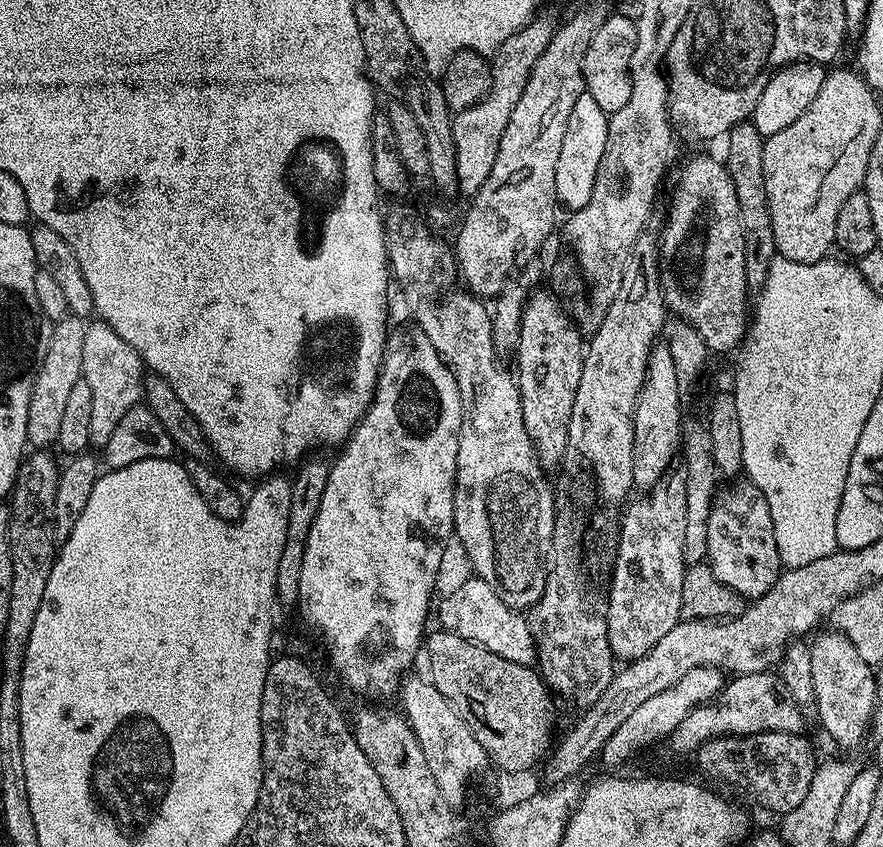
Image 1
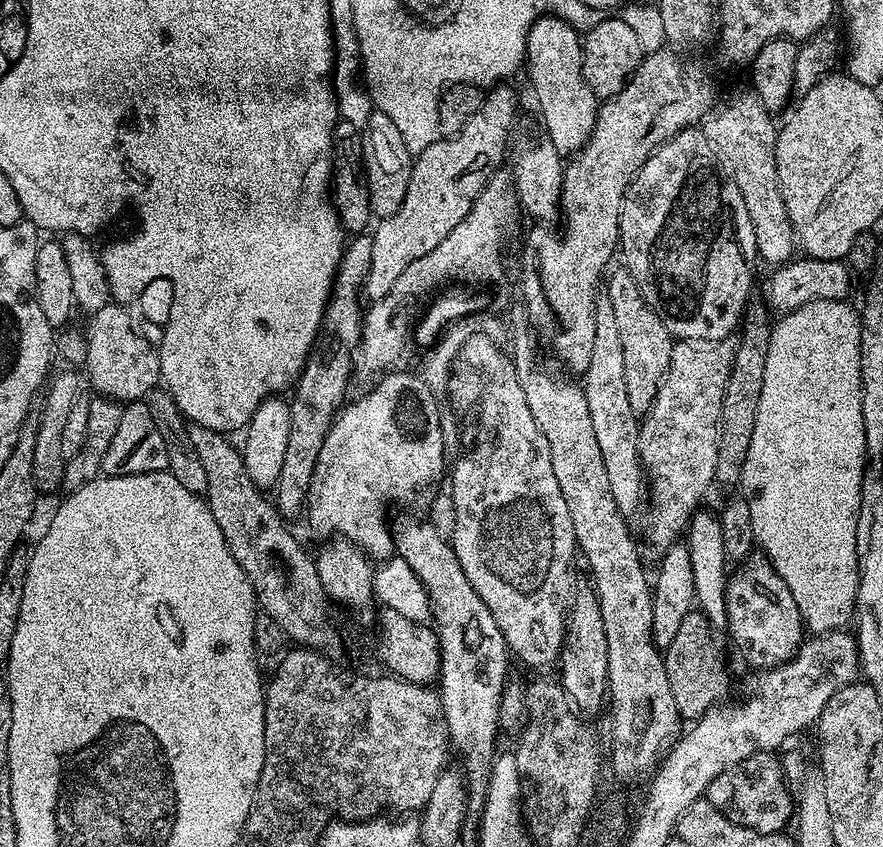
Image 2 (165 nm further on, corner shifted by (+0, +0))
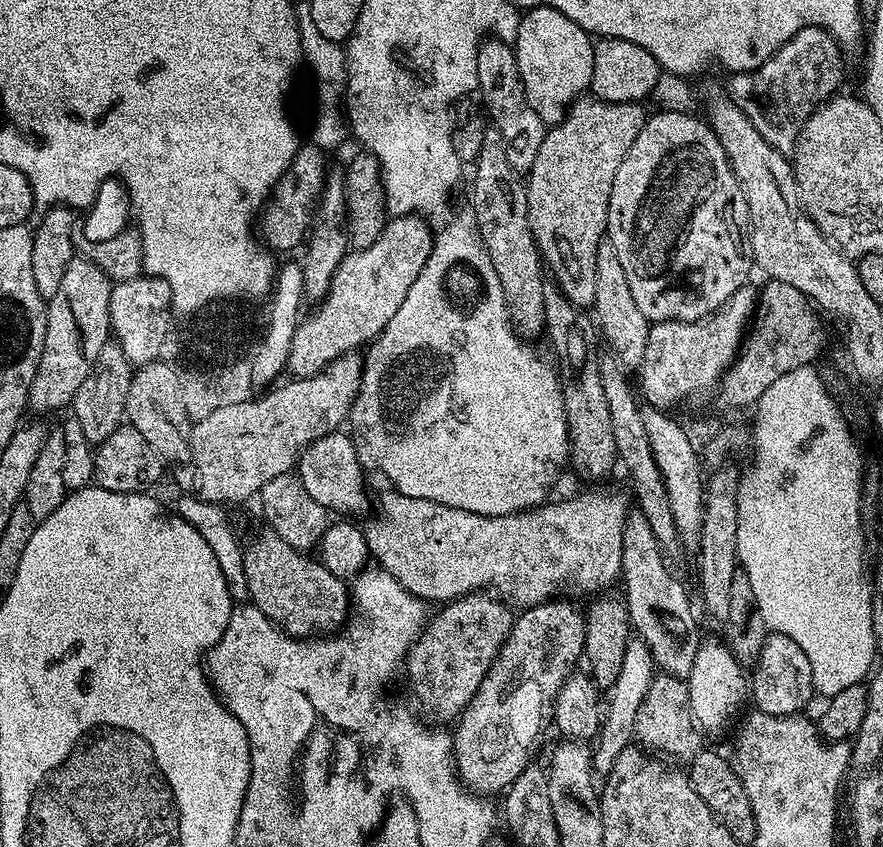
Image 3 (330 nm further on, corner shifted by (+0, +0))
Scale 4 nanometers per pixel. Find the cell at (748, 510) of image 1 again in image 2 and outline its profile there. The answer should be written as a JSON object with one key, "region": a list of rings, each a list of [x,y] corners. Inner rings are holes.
{"region":[[[753,554],[739,565],[736,573],[734,571],[727,577],[727,588],[725,590],[726,612],[728,614],[727,634],[732,635],[732,644],[740,651],[740,656],[755,670],[767,670],[784,664],[791,656],[800,649],[800,645],[806,639],[804,619],[798,610],[798,602],[794,602],[794,594],[786,582],[774,570],[768,557],[763,554]]]}

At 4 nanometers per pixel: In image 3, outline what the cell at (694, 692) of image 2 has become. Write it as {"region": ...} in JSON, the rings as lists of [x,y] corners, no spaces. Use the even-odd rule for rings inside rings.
{"region":[[[657,675],[650,690],[646,690],[642,706],[638,706],[635,739],[649,749],[657,748],[658,751],[665,752],[660,753],[665,757],[673,756],[676,760],[691,762],[699,752],[705,751],[706,744],[703,738],[705,739],[701,728],[692,716],[687,683],[678,676]]]}

